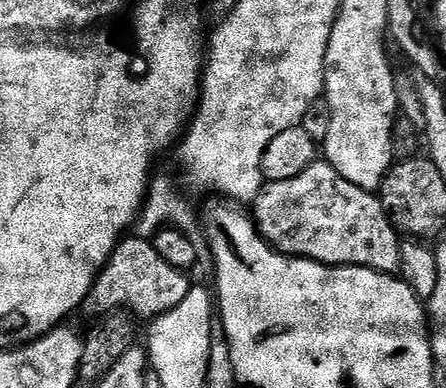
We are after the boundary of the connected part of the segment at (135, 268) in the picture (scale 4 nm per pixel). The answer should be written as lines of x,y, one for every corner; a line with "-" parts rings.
134,235
124,236
119,242
106,267
100,271
99,277
93,283
89,295
83,300
81,313
87,317
102,319
122,311
136,318
154,319
165,315
165,311
173,311
185,295
193,288
188,274
182,269
165,263
161,255
157,255
154,244

